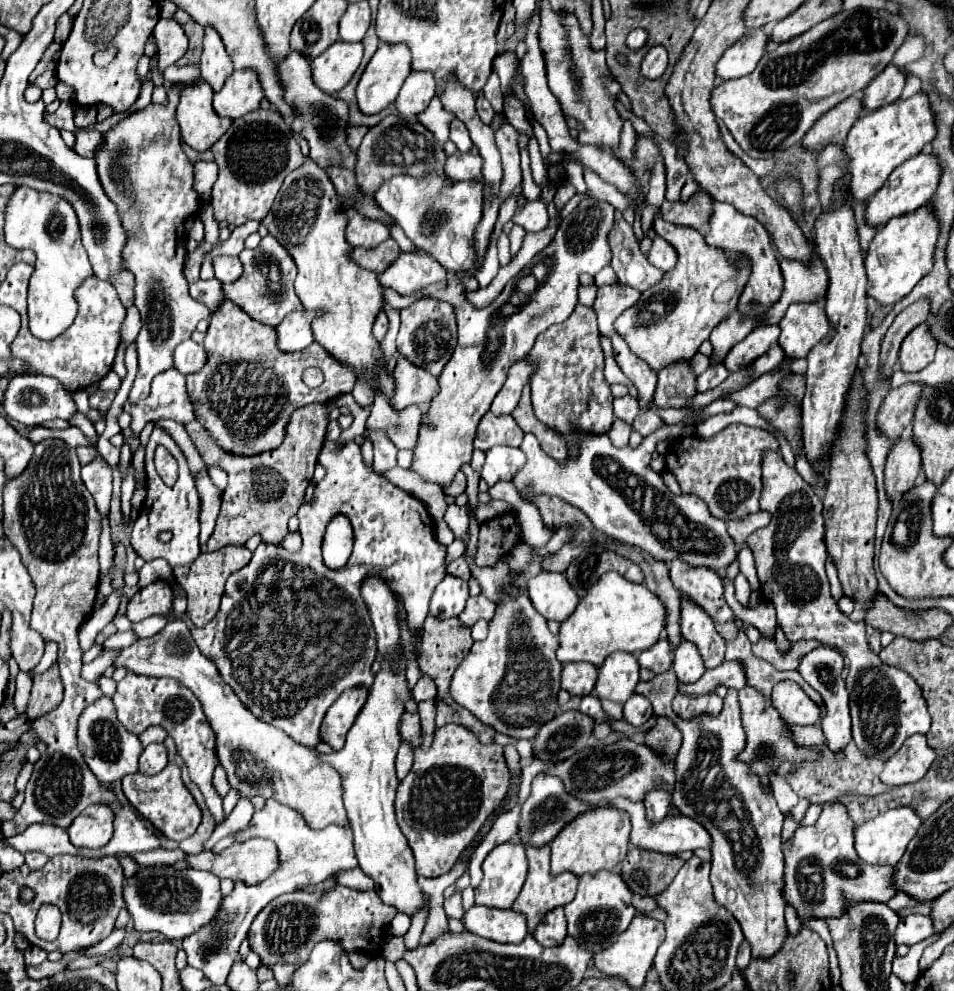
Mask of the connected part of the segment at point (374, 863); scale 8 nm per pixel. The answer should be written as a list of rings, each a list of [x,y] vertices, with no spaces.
[[[400,659],[398,673],[388,671],[388,663],[390,661],[382,661],[382,671],[376,675],[368,701],[348,731],[344,749],[320,757],[342,775],[344,807],[354,833],[354,851],[360,869],[374,879],[374,891],[382,903],[392,905],[398,913],[412,917],[424,907],[424,893],[416,881],[418,877],[414,869],[414,855],[394,815],[394,797],[398,787],[394,759],[400,747],[398,723],[400,715],[404,713],[404,701],[410,699],[410,689],[406,687],[404,679],[406,659]]]

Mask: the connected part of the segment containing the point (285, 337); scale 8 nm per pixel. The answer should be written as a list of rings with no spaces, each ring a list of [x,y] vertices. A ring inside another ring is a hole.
[[[304,311],[288,313],[288,317],[284,317],[284,321],[276,327],[280,351],[286,351],[286,353],[302,351],[314,341],[312,329],[308,327],[308,319],[312,319],[312,315],[304,315]]]

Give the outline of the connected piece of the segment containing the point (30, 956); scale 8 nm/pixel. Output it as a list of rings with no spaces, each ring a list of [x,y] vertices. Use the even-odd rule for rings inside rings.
[[[28,947],[28,949],[24,951],[26,965],[36,965],[36,963],[42,963],[42,961],[46,961],[46,957],[48,957],[48,953],[44,953],[44,951],[42,951],[42,949],[38,949],[38,947]]]

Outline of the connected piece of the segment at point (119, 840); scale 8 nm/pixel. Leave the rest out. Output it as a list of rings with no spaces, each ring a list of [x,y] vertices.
[[[118,801],[106,803],[114,811],[114,837],[108,847],[91,850],[83,849],[79,855],[84,858],[101,858],[116,853],[136,853],[136,851],[152,851],[160,847],[154,831],[148,829],[146,821],[136,815],[130,805],[120,805]]]

